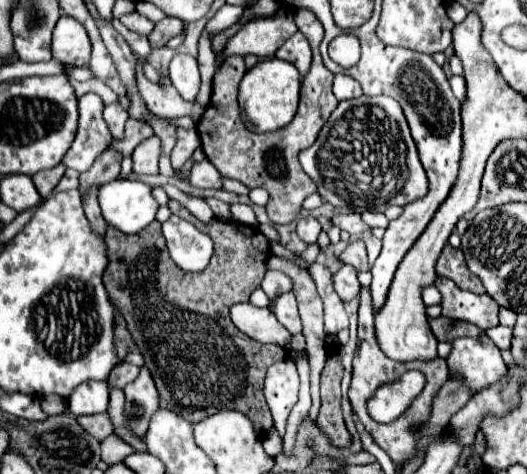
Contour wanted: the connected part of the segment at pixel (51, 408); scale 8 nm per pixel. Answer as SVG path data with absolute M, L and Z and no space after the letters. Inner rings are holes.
M52 395L52 397L44 397L44 399L42 399L42 409L44 409L46 413L56 415L56 413L60 413L64 407L66 407L66 399L62 399L62 397Z

